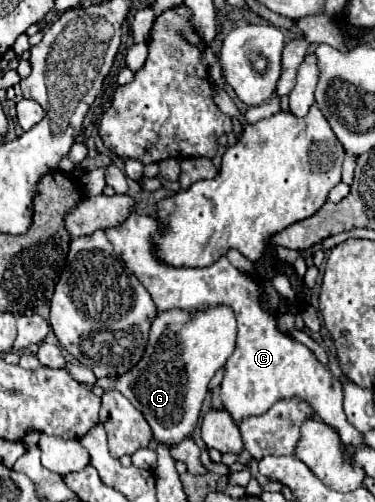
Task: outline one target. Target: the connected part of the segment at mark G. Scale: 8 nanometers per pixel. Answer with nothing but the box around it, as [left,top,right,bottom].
[96,305,236,445]

